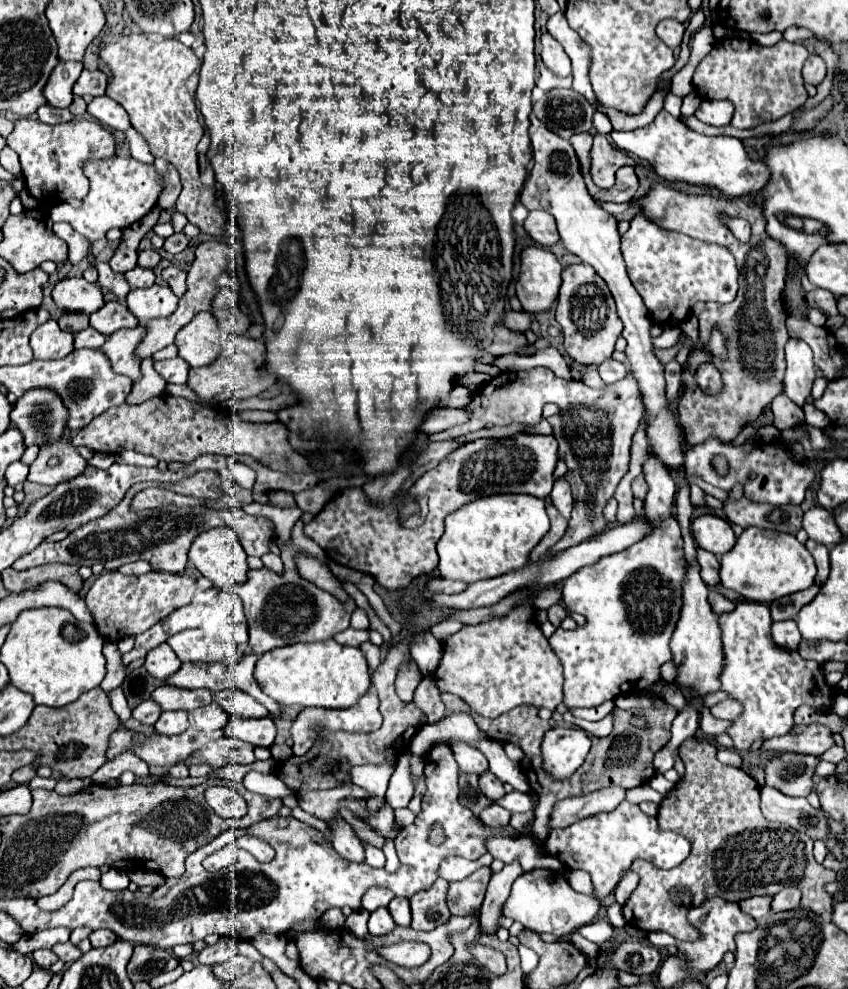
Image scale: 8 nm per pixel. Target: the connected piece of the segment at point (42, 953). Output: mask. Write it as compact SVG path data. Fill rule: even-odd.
M36 950L36 952L32 952L32 960L34 960L40 968L50 970L50 966L58 960L58 956L56 956L52 950Z

